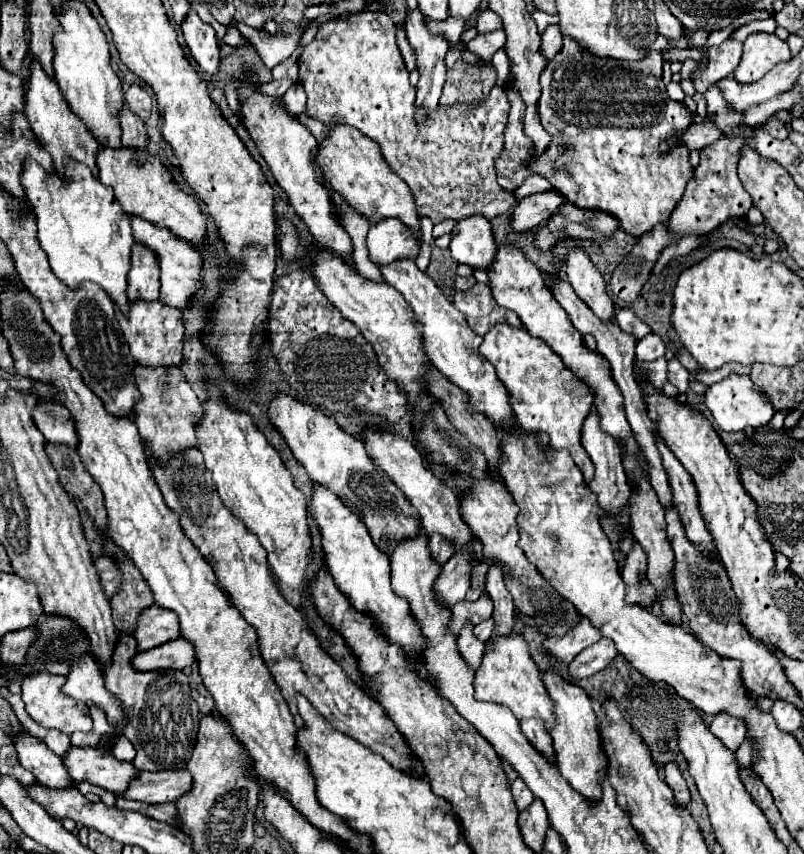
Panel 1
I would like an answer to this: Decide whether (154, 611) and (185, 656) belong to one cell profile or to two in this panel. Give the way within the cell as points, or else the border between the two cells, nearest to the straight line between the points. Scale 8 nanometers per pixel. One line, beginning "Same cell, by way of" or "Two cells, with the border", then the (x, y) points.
Two cells, with the border (138, 653), (146, 652), (180, 637)

